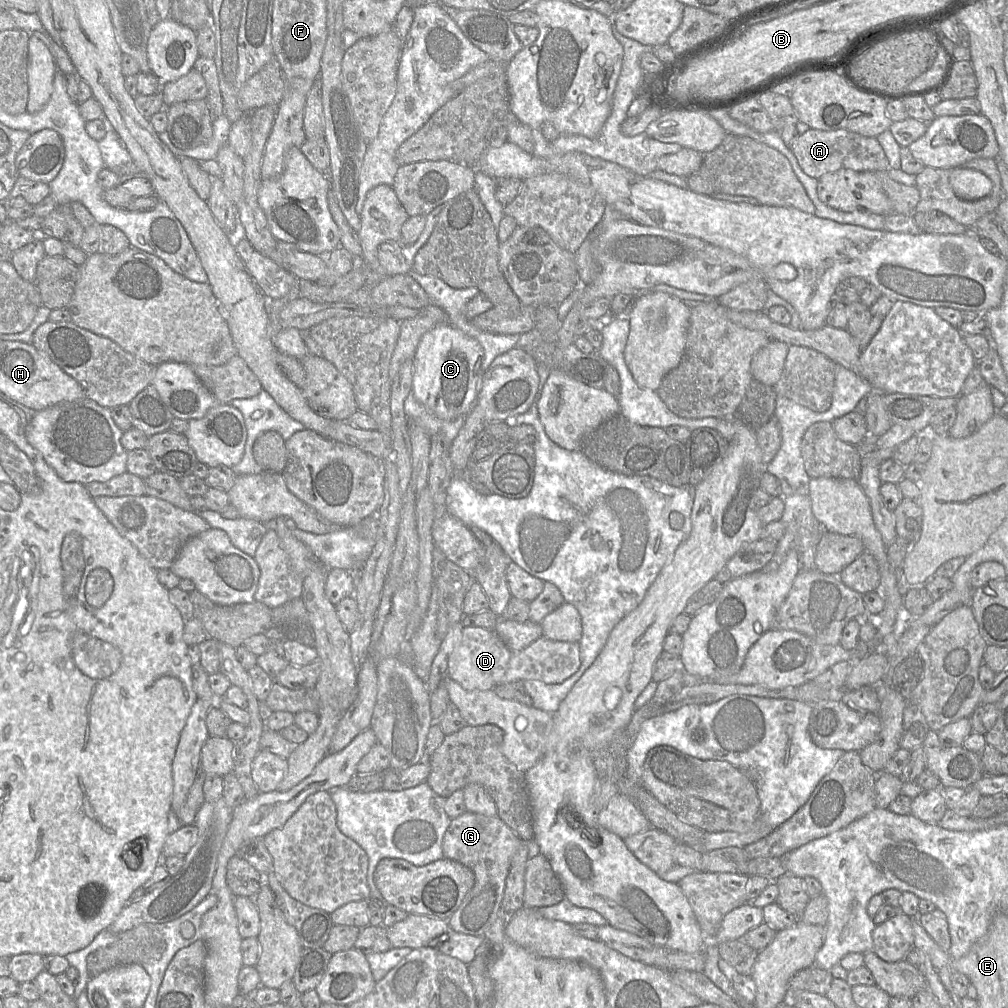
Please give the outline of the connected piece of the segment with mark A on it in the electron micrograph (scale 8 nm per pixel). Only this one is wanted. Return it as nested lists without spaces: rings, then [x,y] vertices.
[[[810,128],[799,135],[790,150],[797,158],[802,170],[817,180],[824,174],[841,169],[854,171],[889,171],[890,169],[885,152],[876,137],[863,136],[845,129],[823,131]]]

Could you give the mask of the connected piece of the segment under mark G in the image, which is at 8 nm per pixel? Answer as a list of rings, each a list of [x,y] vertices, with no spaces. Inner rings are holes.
[[[465,811],[451,820],[443,838],[444,858],[457,861],[471,869],[475,884],[461,905],[448,920],[452,930],[473,936],[483,936],[502,914],[502,900],[511,860],[523,841],[498,817]]]

